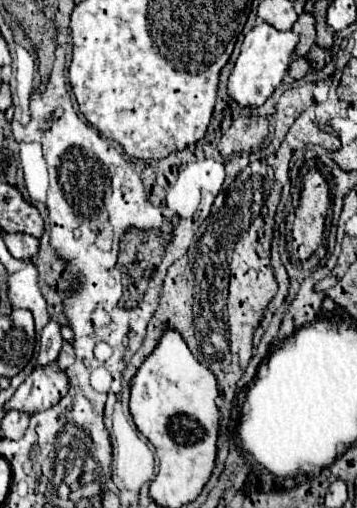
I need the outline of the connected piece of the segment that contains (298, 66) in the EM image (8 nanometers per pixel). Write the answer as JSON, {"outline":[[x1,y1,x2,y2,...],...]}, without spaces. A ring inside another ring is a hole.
{"outline":[[293,57,293,59,291,59,291,65,289,65,289,75,291,75,293,79,301,79,301,77,305,77,305,73,307,73,309,69,311,69,311,67,309,67,309,63,307,63,305,57]]}

